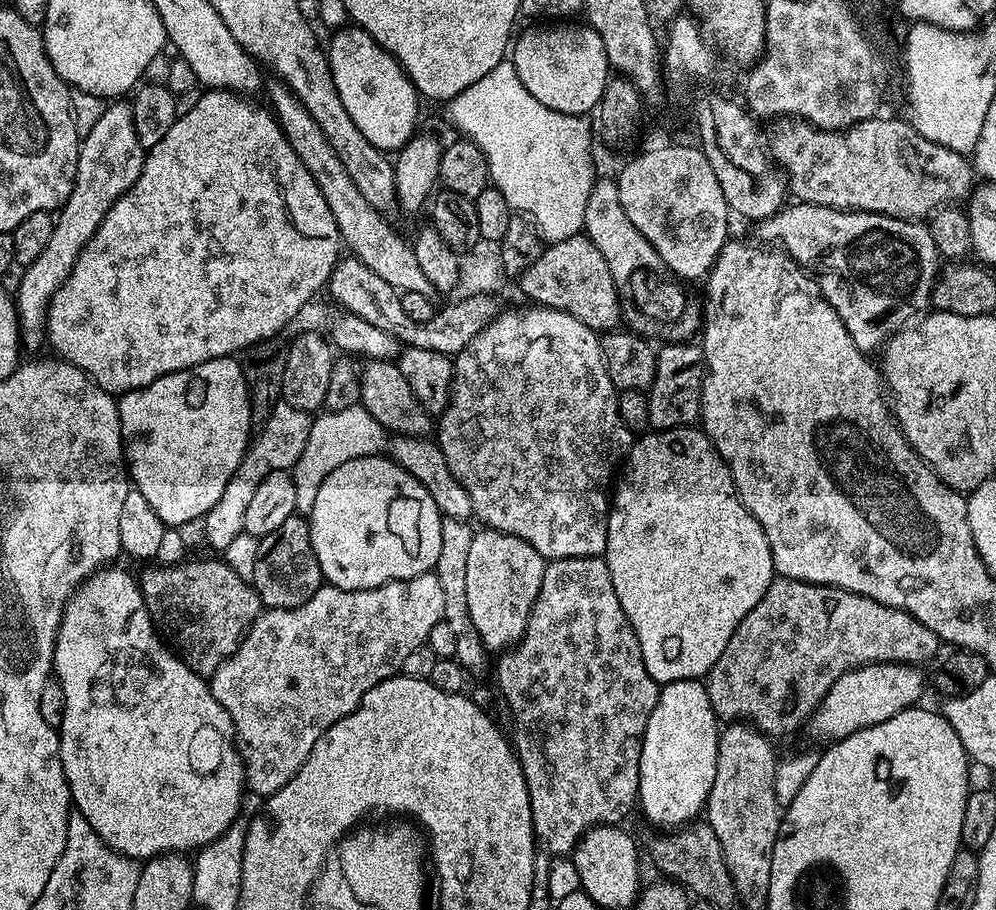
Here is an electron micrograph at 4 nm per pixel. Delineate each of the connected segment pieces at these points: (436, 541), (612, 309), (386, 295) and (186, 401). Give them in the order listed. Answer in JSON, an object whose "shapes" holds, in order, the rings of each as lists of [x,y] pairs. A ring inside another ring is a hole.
{"shapes":[[[[384,454],[363,456],[354,458],[350,462],[342,462],[342,466],[338,466],[338,470],[331,472],[326,478],[326,482],[322,482],[322,486],[318,486],[318,498],[314,498],[308,529],[314,546],[314,554],[318,558],[321,577],[331,587],[342,590],[366,590],[389,584],[392,580],[409,580],[423,572],[433,571],[438,562],[438,554],[442,554],[442,517],[438,506],[434,506],[434,498],[430,498],[426,486],[422,486],[422,482],[418,482],[418,478],[414,478],[403,466]]],[[[583,234],[548,244],[536,261],[520,273],[518,282],[533,305],[562,310],[598,334],[615,329],[619,320],[621,323],[622,308],[620,312],[620,296],[616,293],[618,281],[610,274],[606,258],[598,254]]],[[[351,254],[336,261],[326,285],[326,292],[332,295],[337,309],[358,314],[358,318],[366,318],[366,322],[378,326],[378,330],[386,330],[386,334],[396,337],[401,345],[434,350],[450,357],[461,352],[498,314],[498,307],[496,308],[492,301],[495,299],[491,295],[461,295],[453,304],[436,311],[430,322],[414,322],[414,318],[410,318],[406,310],[402,310],[397,285],[378,278],[374,270],[370,270],[358,257]]],[[[194,365],[188,371],[176,372],[176,380],[164,379],[164,384],[156,382],[156,388],[146,385],[144,388],[134,389],[132,392],[121,395],[118,400],[120,436],[124,439],[124,460],[127,471],[130,473],[131,483],[135,491],[140,492],[142,498],[146,498],[146,502],[150,502],[150,510],[158,514],[158,518],[165,526],[183,526],[182,524],[188,524],[191,520],[199,521],[207,514],[210,506],[214,506],[214,502],[222,498],[222,490],[226,490],[226,482],[230,482],[234,470],[238,470],[254,432],[248,388],[240,388],[240,384],[228,384],[228,388],[224,388],[224,384],[220,384],[220,388],[216,388],[216,384],[208,384],[208,388],[204,388],[204,380],[212,380],[212,376],[216,376],[216,368],[202,368],[200,365]]]]}

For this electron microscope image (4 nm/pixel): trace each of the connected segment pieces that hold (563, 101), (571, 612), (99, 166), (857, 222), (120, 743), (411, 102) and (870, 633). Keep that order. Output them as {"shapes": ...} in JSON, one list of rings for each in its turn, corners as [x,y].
{"shapes":[[[[562,25],[519,33],[513,41],[510,59],[523,86],[538,102],[559,113],[586,116],[602,101],[610,79],[610,65],[602,38],[591,25]]],[[[579,556],[578,558],[562,558],[561,560],[549,560],[544,565],[544,573],[542,574],[542,586],[538,590],[538,598],[534,602],[532,612],[528,616],[528,625],[526,630],[520,636],[520,640],[517,644],[512,645],[511,648],[499,653],[497,662],[494,664],[494,672],[496,668],[496,677],[494,677],[495,683],[500,689],[500,695],[504,697],[504,701],[508,703],[508,711],[512,713],[511,723],[516,726],[516,740],[514,736],[514,751],[516,757],[520,759],[520,765],[522,766],[522,774],[526,778],[526,786],[528,787],[528,793],[530,794],[530,814],[532,815],[532,832],[536,835],[539,847],[543,849],[545,853],[548,853],[552,858],[555,857],[567,857],[571,854],[576,844],[583,838],[587,832],[598,827],[600,824],[619,825],[622,820],[626,819],[631,814],[632,808],[637,807],[638,797],[640,795],[640,747],[644,741],[644,731],[646,730],[646,722],[650,722],[650,714],[654,711],[654,706],[658,703],[658,698],[661,690],[661,685],[657,684],[654,678],[650,678],[650,674],[646,674],[646,662],[642,662],[642,650],[638,646],[638,638],[634,634],[634,630],[630,626],[630,622],[626,618],[626,614],[622,610],[622,606],[618,602],[618,594],[614,594],[614,582],[610,578],[610,570],[608,564],[604,561],[603,556]]],[[[109,103],[94,130],[81,139],[74,190],[58,210],[46,248],[33,264],[23,269],[24,277],[16,292],[14,288],[16,319],[20,322],[20,338],[25,349],[45,343],[45,324],[52,295],[67,282],[80,252],[90,242],[114,202],[118,202],[118,198],[122,198],[122,194],[138,182],[145,155],[146,149],[138,142],[138,134],[134,130],[131,103]]],[[[792,202],[770,218],[759,221],[758,228],[761,238],[764,239],[761,241],[777,240],[780,243],[777,245],[801,268],[815,273],[821,296],[836,311],[850,338],[854,338],[854,346],[858,346],[860,352],[879,353],[891,336],[913,323],[931,305],[932,287],[936,284],[938,275],[938,253],[934,238],[923,223],[899,220],[877,212],[853,212]]],[[[105,566],[100,571],[93,572],[88,577],[88,588],[84,588],[84,592],[80,592],[80,596],[76,596],[76,600],[72,601],[72,608],[68,608],[68,620],[60,621],[64,632],[61,630],[56,632],[56,641],[52,650],[52,670],[55,680],[60,684],[59,695],[64,696],[64,705],[62,705],[64,716],[98,716],[100,746],[96,754],[92,752],[92,758],[98,760],[98,772],[102,784],[100,829],[96,832],[98,838],[102,838],[102,842],[106,842],[106,846],[118,854],[145,862],[153,856],[166,855],[168,852],[188,854],[217,840],[236,821],[236,817],[241,815],[246,781],[244,762],[236,746],[236,731],[230,714],[226,714],[221,697],[216,697],[208,689],[209,681],[205,677],[194,674],[194,670],[190,670],[190,666],[186,666],[186,662],[182,662],[180,657],[164,643],[160,633],[152,625],[137,577],[131,576],[124,568],[116,567]]],[[[344,26],[331,33],[332,41],[326,44],[329,70],[332,72],[334,86],[342,105],[354,120],[363,137],[376,148],[380,144],[397,144],[401,149],[407,140],[417,135],[416,119],[420,116],[421,97],[411,78],[404,72],[399,62],[387,52],[370,34],[357,26]]],[[[785,576],[773,579],[772,585],[762,594],[762,602],[742,618],[738,630],[730,634],[726,650],[722,650],[718,662],[706,677],[710,706],[721,721],[743,722],[763,732],[769,738],[792,732],[796,724],[803,725],[810,712],[804,691],[808,688],[808,672],[820,676],[821,693],[828,692],[842,674],[851,668],[867,664],[911,664],[924,666],[936,656],[942,641],[918,618],[897,608],[874,602],[874,598],[847,592],[844,588],[832,588],[829,584],[807,584]]]]}

